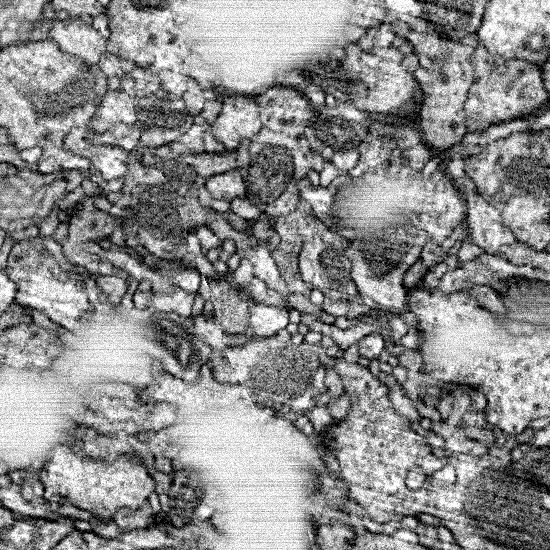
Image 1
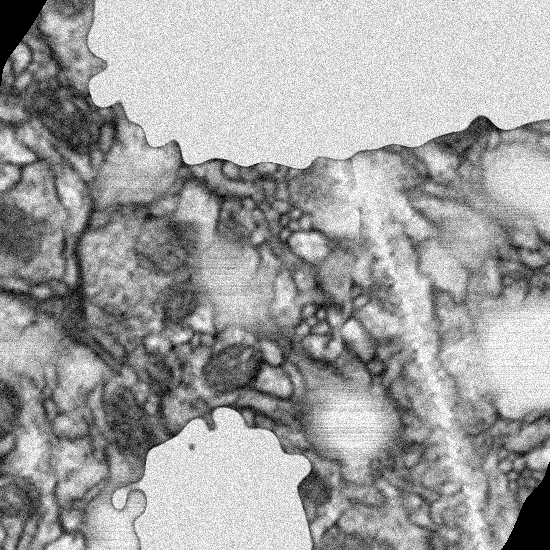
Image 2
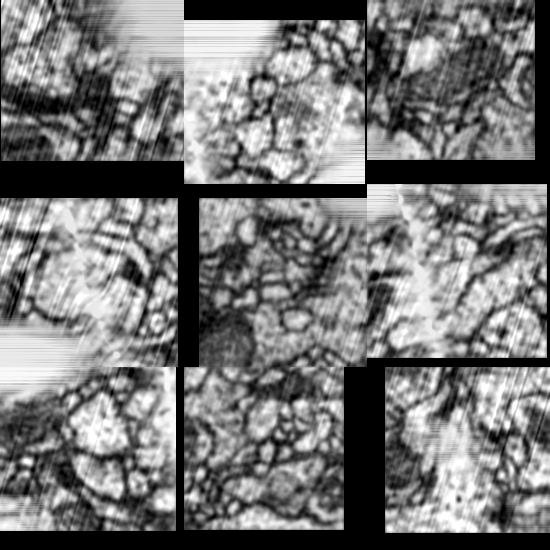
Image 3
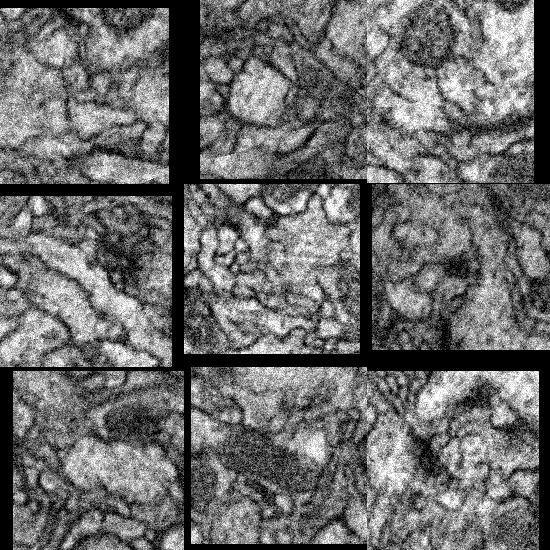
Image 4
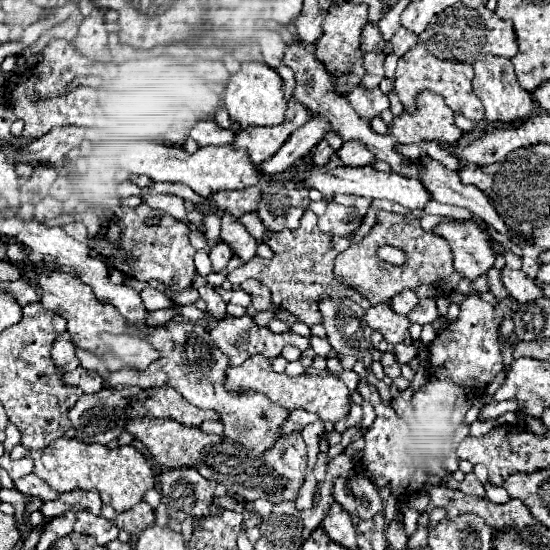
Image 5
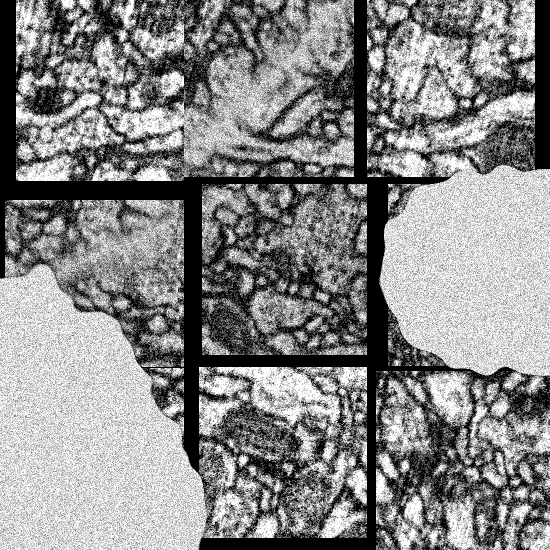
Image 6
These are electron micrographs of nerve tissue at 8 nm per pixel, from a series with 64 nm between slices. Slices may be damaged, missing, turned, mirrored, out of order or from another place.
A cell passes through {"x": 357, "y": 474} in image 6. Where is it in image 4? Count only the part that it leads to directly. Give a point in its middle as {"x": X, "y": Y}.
{"x": 357, "y": 518}

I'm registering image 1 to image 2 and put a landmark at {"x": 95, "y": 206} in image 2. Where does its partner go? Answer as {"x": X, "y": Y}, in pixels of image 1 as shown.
{"x": 470, "y": 240}

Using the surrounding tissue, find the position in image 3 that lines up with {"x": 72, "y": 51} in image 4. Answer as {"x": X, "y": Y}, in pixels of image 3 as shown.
{"x": 266, "y": 70}

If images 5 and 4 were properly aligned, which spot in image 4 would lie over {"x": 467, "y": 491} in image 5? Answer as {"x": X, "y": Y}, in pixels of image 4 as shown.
{"x": 469, "y": 490}

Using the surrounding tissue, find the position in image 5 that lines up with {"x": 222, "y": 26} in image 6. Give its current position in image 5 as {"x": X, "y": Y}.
{"x": 241, "y": 44}

